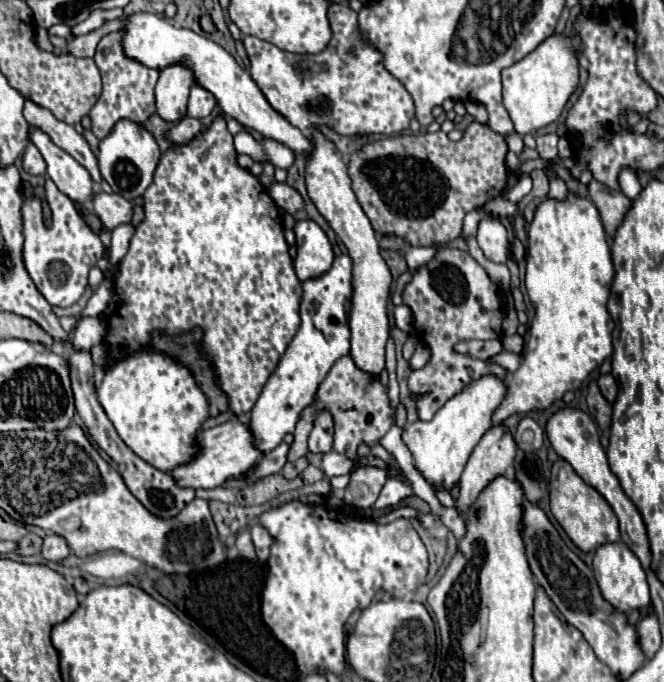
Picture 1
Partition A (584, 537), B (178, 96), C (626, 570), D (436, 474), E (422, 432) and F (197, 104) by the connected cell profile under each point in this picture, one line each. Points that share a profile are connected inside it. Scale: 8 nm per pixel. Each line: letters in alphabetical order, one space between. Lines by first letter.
A
B
C
D E
F

